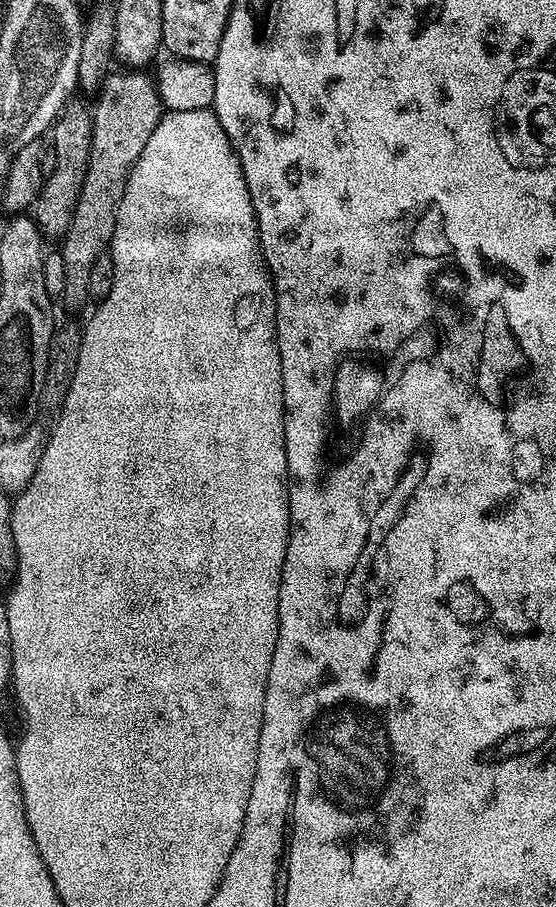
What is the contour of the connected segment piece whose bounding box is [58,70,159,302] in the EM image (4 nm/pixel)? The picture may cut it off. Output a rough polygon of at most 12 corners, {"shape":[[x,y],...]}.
{"shape":[[144,70],[105,76],[58,251],[79,302],[159,111]]}

